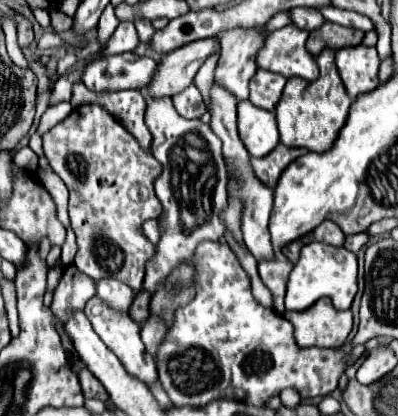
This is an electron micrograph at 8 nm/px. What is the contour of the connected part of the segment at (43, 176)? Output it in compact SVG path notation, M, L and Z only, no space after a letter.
M38 169L38 179L46 187L46 191L52 195L52 201L56 203L56 215L60 217L60 223L68 229L70 227L70 219L68 219L68 211L66 211L66 205L68 205L68 189L66 189L66 185L50 169L48 171Z

